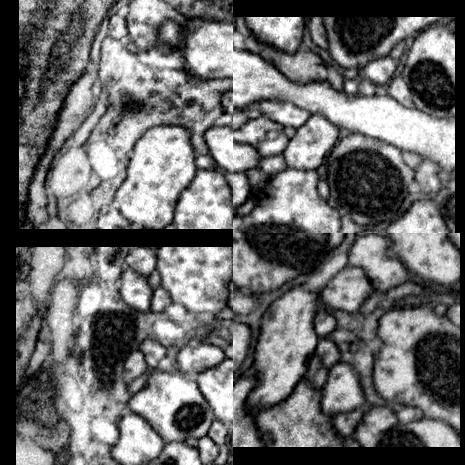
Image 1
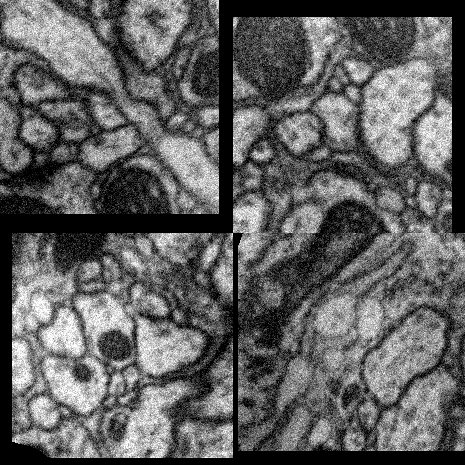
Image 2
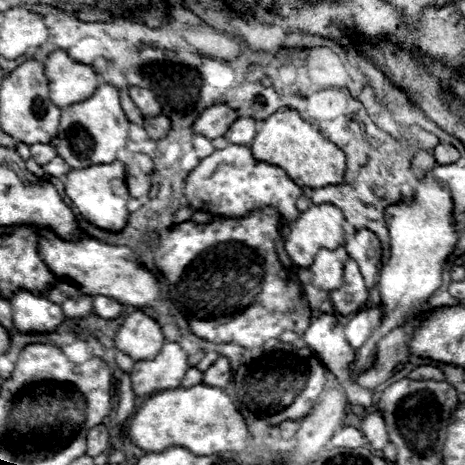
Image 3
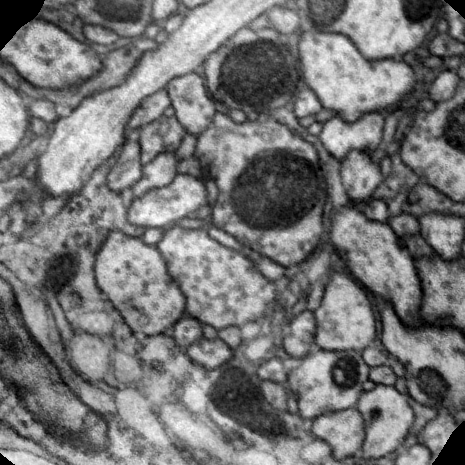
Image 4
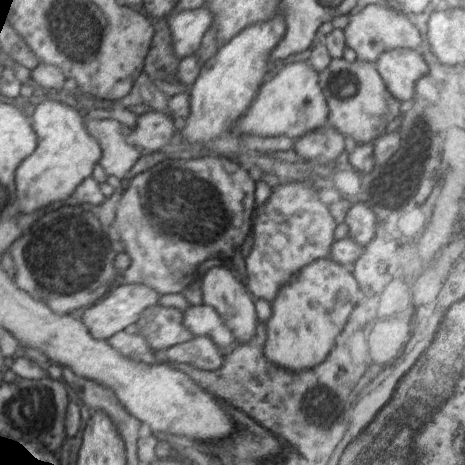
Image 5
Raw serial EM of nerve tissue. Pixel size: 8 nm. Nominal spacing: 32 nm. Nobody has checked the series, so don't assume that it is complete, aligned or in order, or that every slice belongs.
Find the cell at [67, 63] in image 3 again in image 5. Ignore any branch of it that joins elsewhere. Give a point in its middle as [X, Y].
[401, 69]

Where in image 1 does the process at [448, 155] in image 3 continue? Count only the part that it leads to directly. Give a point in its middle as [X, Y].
[117, 29]

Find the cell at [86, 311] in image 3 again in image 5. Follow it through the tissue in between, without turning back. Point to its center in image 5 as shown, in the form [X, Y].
[188, 70]

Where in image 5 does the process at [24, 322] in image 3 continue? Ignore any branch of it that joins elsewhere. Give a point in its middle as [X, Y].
[190, 29]

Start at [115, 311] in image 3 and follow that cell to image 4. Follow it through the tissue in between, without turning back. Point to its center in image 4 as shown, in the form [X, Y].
[377, 210]

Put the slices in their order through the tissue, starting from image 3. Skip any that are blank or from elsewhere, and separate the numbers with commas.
3, 2, 1, 4, 5

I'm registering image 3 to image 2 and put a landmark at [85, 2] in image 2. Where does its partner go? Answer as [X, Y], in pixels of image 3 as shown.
[459, 277]

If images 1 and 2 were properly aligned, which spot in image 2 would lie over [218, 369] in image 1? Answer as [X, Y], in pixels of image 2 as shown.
[158, 323]

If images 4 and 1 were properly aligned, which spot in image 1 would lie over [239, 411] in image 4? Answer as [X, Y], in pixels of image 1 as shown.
[100, 347]

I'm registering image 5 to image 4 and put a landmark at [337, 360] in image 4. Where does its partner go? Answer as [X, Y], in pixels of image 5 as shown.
[334, 95]

